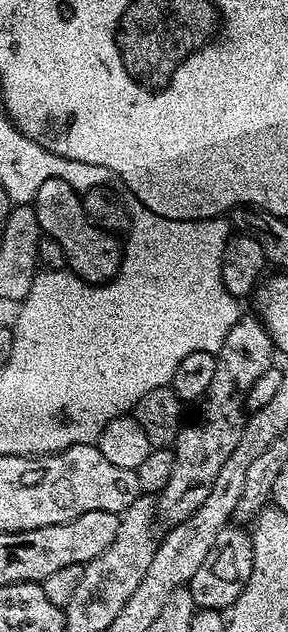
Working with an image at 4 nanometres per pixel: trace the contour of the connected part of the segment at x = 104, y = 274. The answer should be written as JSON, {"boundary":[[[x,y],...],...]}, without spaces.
{"boundary":[[[51,178],[38,188],[33,208],[40,230],[61,243],[61,251],[65,251],[67,260],[66,268],[90,285],[101,285],[119,274],[124,246],[115,238],[118,236],[114,232],[95,224],[86,215],[81,215],[80,201],[81,195],[64,179]]]}

